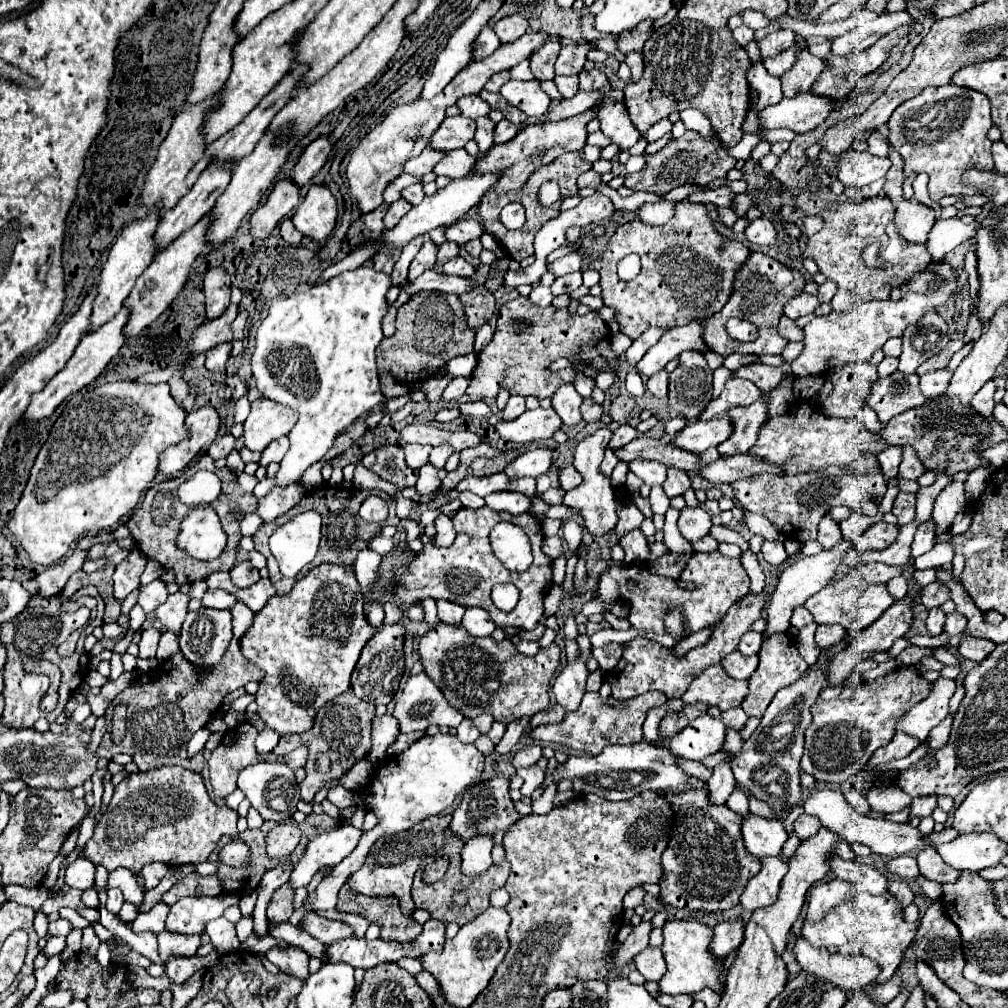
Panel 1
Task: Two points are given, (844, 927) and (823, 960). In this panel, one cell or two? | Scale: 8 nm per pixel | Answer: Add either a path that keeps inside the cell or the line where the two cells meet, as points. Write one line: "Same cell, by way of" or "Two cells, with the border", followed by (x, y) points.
Two cells, with the border (801, 934), (812, 946), (815, 946), (816, 948), (826, 947)

